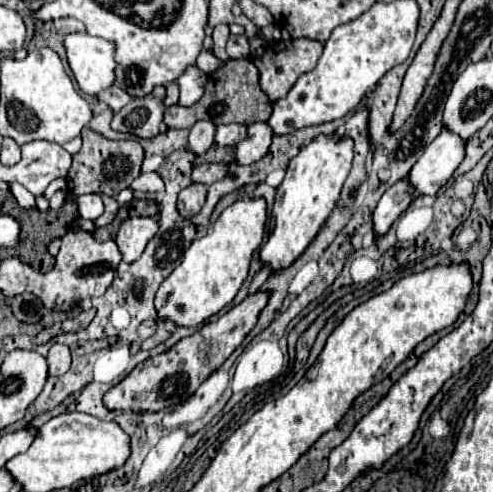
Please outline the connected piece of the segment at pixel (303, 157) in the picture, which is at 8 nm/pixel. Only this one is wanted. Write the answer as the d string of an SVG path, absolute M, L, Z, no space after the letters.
M316 137L300 149L290 161L286 177L276 189L276 201L272 209L272 231L268 241L260 249L260 261L272 271L290 267L306 247L316 239L332 209L340 199L340 189L352 167L352 141L344 137Z

